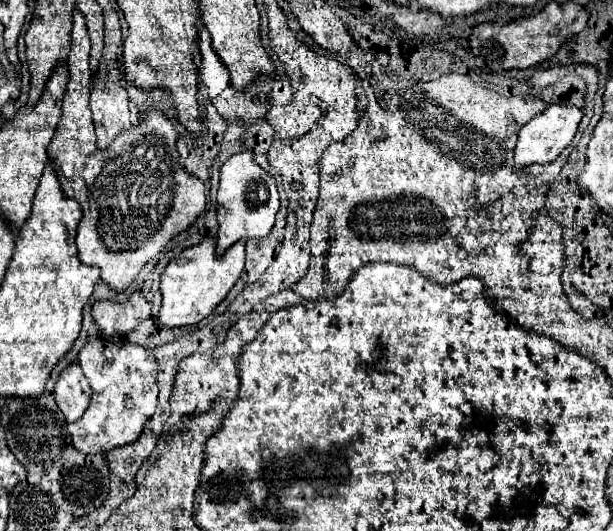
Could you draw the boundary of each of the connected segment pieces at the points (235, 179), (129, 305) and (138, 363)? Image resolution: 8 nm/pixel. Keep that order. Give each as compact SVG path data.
M243 150L221 166L221 182L217 190L217 254L223 254L233 242L263 238L269 234L279 210L279 194L275 178L257 162L253 150Z
M135 290L125 302L97 300L93 304L93 320L103 330L105 336L129 334L145 318L151 316L151 304L143 290Z
M101 336L101 338L87 338L85 346L79 352L79 366L83 368L83 374L87 376L93 394L91 394L91 402L89 402L89 408L85 410L85 414L77 422L69 424L69 432L73 436L73 446L85 454L105 454L113 448L135 442L141 436L145 422L157 410L157 360L155 360L155 356L145 346L127 342L127 338Z

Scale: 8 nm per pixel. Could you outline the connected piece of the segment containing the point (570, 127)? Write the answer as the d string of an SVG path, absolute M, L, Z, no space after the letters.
M551 104L547 110L543 110L539 116L529 120L519 130L519 140L515 146L515 170L521 170L531 164L551 164L563 148L567 148L573 142L573 136L577 132L577 126L581 122L583 112L575 106L555 106Z

